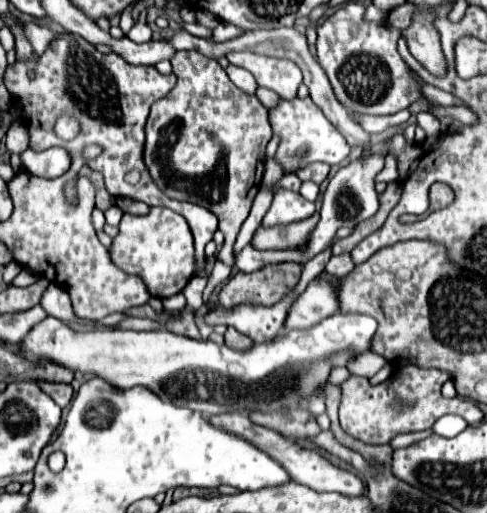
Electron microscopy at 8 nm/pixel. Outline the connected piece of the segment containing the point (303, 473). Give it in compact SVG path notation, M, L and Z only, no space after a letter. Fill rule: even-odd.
M227 413L227 415L215 415L211 417L211 423L213 425L219 425L221 429L225 431L231 431L247 441L251 441L255 447L263 449L267 455L271 455L275 461L279 461L287 473L291 475L293 481L301 483L301 485L307 485L319 493L341 493L345 497L361 497L365 493L365 481L347 471L347 469L341 469L337 465L333 465L325 455L321 455L317 449L307 449L307 447L301 447L297 441L293 439L287 439L283 435L279 435L277 431L273 429L267 429L267 427L261 427L261 425L255 425L247 415L241 415L241 413Z

